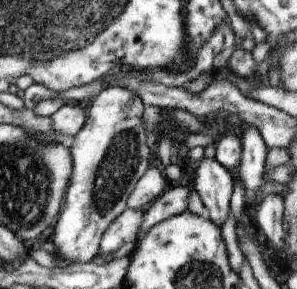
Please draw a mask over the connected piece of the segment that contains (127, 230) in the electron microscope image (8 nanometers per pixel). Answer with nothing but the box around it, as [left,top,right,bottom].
[95,208,143,264]

